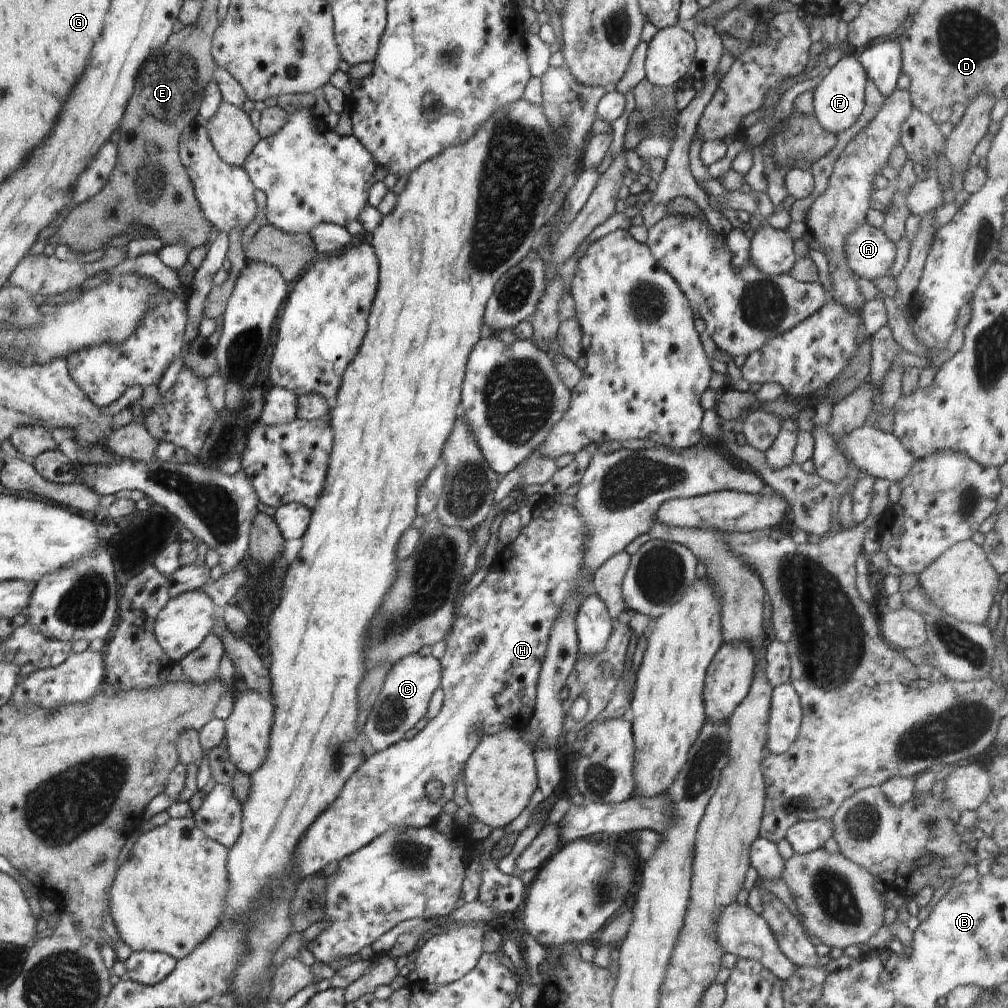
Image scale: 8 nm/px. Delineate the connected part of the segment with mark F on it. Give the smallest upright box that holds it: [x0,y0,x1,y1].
[813,52,868,135]

